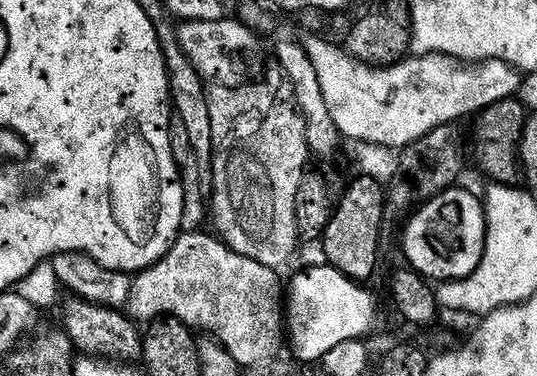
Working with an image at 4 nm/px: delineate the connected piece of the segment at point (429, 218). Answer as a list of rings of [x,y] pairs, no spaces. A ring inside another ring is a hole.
[[[453,187],[442,194],[438,194],[431,201],[425,201],[411,214],[407,222],[408,234],[402,237],[402,253],[407,264],[415,269],[421,277],[432,283],[447,283],[463,281],[474,270],[480,267],[480,260],[484,257],[484,240],[488,237],[488,218],[486,205],[472,193],[463,193],[460,187]],[[420,225],[432,225],[428,229],[428,237],[420,237]]]

